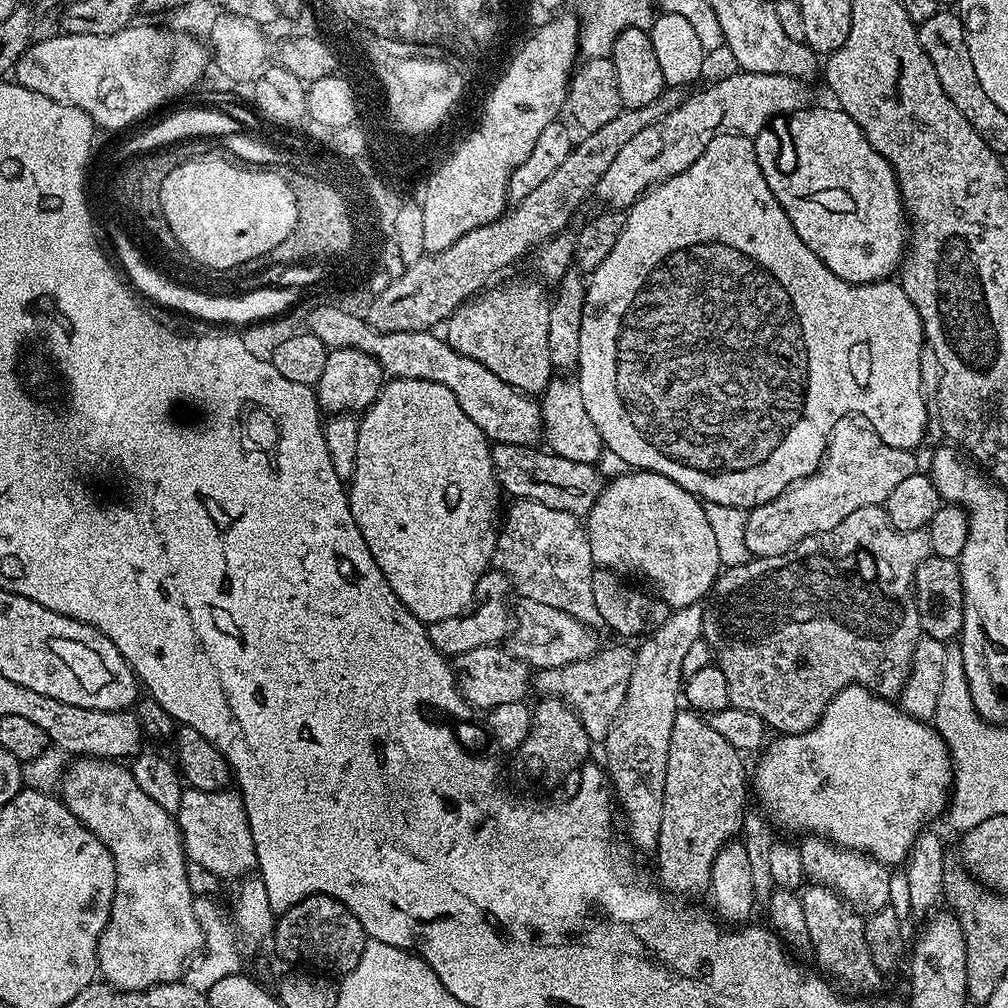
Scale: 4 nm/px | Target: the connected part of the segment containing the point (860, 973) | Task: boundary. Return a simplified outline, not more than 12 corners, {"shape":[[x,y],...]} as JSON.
{"shape":[[834,889],[799,893],[819,967],[845,993],[885,977],[865,917]]}

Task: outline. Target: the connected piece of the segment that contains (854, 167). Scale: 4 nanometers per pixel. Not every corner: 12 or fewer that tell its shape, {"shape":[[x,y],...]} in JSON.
{"shape":[[838,106],[754,154],[790,226],[847,284],[887,280],[910,235],[894,170]]}

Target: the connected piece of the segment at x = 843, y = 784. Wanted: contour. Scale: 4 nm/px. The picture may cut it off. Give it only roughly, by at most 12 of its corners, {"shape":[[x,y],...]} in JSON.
{"shape":[[860,684],[759,753],[777,829],[903,865],[945,811],[931,723]]}

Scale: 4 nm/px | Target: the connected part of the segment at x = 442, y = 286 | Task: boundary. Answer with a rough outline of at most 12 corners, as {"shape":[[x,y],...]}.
{"shape":[[683,89],[621,109],[494,223],[379,291],[378,333],[431,331],[563,233],[622,146]]}

